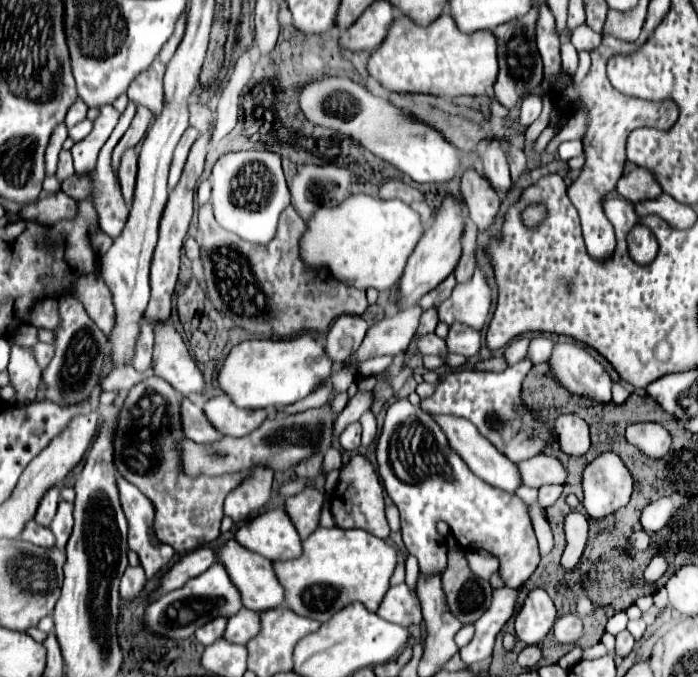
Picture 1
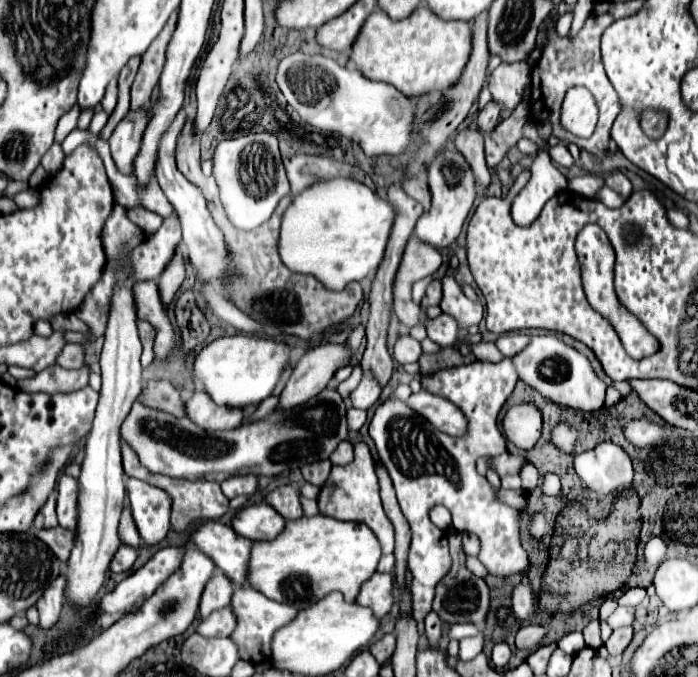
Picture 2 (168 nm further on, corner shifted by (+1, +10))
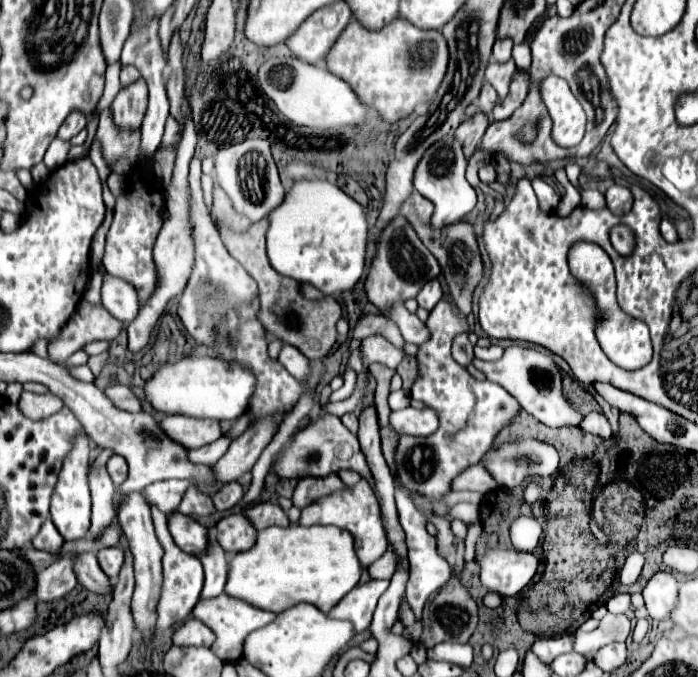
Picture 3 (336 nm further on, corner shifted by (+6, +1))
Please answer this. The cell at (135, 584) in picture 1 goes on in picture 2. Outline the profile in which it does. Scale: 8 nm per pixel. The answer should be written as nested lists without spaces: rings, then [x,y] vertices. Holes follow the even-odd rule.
[[[122,545],[122,547],[116,551],[114,559],[112,559],[110,571],[114,571],[114,573],[124,573],[124,571],[130,571],[136,559],[138,559],[138,551],[136,551],[134,547]]]

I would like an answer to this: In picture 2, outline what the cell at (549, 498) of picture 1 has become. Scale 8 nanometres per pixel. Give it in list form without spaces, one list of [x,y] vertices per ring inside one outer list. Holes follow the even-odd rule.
[[[530,463],[524,465],[520,477],[522,477],[522,487],[526,491],[534,491],[534,489],[538,489],[542,485],[542,473],[534,465],[530,465]]]

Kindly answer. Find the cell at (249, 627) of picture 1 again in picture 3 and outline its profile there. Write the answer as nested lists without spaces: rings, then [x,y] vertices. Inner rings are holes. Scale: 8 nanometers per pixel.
[[[187,618],[173,634],[175,646],[211,646],[213,640],[215,634],[197,618]]]

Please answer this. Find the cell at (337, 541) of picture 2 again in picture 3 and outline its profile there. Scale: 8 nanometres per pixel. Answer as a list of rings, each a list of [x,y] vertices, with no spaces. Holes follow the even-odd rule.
[[[269,526],[257,532],[255,546],[229,560],[229,578],[225,592],[247,604],[279,614],[299,602],[331,610],[361,578],[363,566],[353,548],[353,536],[337,526]]]

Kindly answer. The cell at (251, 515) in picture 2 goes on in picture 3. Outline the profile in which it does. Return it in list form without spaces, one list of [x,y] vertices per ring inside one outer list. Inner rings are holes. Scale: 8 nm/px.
[[[229,514],[221,518],[215,526],[217,542],[223,546],[225,552],[243,552],[255,544],[257,530],[243,514]]]

